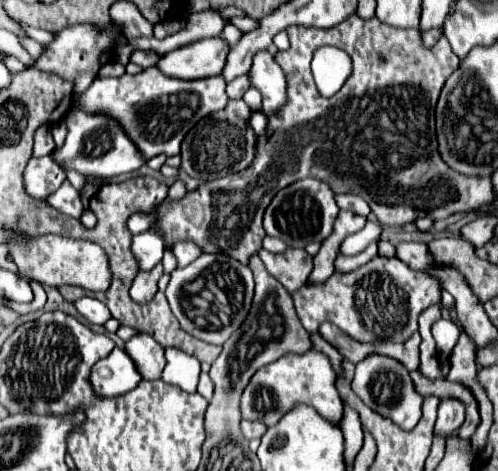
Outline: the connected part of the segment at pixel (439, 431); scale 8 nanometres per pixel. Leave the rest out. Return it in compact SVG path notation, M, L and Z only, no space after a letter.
M443 399L439 405L439 417L435 423L435 435L441 439L451 437L465 419L465 407L461 401L455 399Z

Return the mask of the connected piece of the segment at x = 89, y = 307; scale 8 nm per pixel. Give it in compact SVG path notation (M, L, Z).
M83 297L83 299L75 301L75 307L89 323L95 323L95 325L105 325L107 319L111 319L109 309L93 297Z

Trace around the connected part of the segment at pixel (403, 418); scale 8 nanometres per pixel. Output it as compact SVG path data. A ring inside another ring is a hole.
M369 355L367 359L363 359L355 367L351 389L367 407L377 411L379 415L393 419L405 431L411 431L421 419L423 397L419 397L419 393L415 391L407 369L401 363L397 363L395 359L389 359L383 355Z

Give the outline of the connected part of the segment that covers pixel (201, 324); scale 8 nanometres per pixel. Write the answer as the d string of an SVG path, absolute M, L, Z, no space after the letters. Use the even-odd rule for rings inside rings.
M203 253L187 267L175 269L171 273L171 281L165 289L165 295L183 331L201 341L223 345L229 335L239 329L239 325L249 313L253 299L253 273L247 265L235 261L229 255Z

